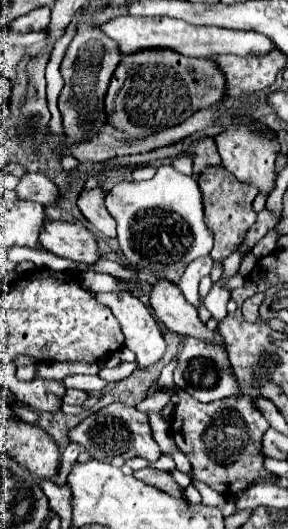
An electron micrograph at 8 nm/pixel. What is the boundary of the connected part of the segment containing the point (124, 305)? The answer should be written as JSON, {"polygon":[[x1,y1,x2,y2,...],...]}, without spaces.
{"polygon":[[100,292,96,298,116,316,126,336,124,346,136,354,138,366,150,366,162,358,166,342,160,326,152,318,150,310,132,292]]}

